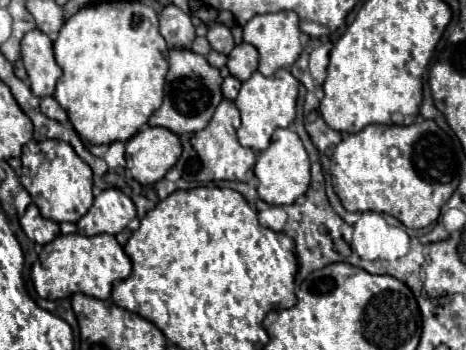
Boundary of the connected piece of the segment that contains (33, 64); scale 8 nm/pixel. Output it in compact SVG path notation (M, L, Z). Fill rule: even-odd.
M39 30L29 32L21 40L21 58L31 82L31 92L41 96L53 96L55 84L61 78L61 68L55 62L51 38Z

